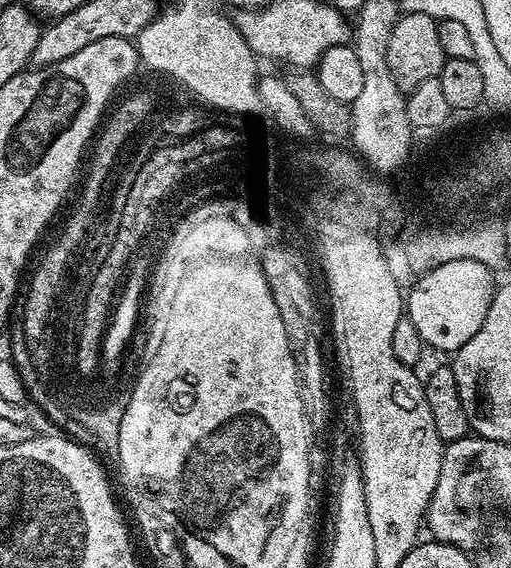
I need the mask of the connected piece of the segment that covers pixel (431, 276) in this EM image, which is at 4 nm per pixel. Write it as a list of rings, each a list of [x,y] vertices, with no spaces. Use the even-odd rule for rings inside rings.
[[[457,259],[440,263],[437,267],[428,268],[425,275],[413,288],[407,291],[407,317],[415,329],[419,329],[419,337],[426,347],[434,347],[450,353],[456,353],[483,325],[487,317],[487,309],[491,309],[495,282],[493,283],[494,272],[487,265],[475,260]]]

